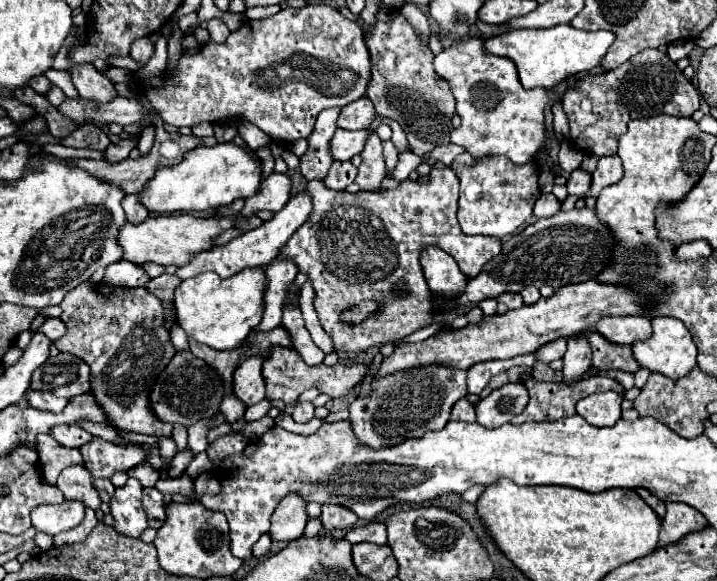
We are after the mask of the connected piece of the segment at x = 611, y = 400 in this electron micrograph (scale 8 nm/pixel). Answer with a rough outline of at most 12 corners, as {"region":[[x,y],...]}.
{"region":[[617,392],[591,394],[577,402],[577,414],[591,426],[621,418]]}

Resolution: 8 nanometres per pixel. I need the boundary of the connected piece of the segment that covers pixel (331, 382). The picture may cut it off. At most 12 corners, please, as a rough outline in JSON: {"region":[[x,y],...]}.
{"region":[[291,348],[263,362],[267,398],[295,404],[309,388],[345,396],[369,368],[307,366]]}

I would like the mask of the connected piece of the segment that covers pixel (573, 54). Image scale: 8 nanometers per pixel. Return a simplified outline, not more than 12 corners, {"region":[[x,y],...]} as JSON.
{"region":[[571,24],[513,30],[485,50],[515,62],[523,88],[601,64],[615,34]]}

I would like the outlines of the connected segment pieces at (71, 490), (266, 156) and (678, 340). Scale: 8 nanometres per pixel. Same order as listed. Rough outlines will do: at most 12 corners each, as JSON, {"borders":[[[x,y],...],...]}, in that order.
{"borders":[[[81,466],[65,468],[57,488],[65,500],[101,506],[93,476]],[[267,146],[255,152],[263,164],[263,178],[273,170],[273,156]],[[651,318],[653,334],[633,344],[651,372],[683,378],[697,362],[681,320]]]}

